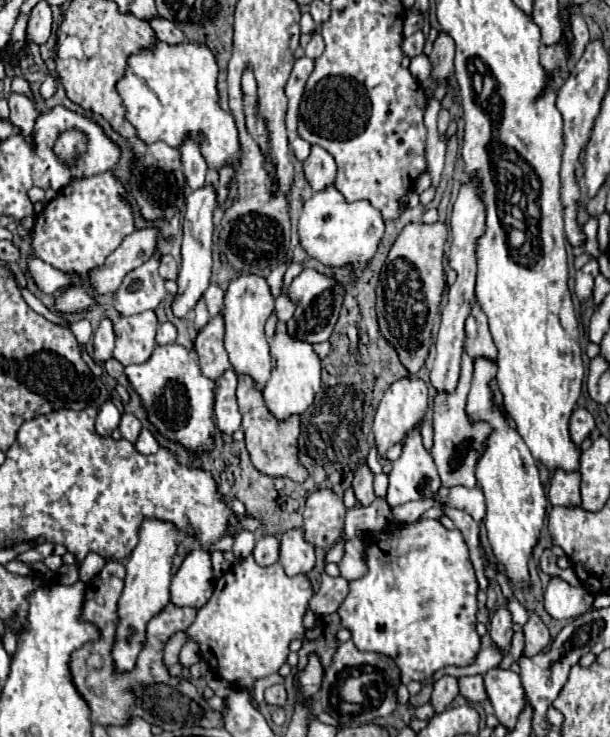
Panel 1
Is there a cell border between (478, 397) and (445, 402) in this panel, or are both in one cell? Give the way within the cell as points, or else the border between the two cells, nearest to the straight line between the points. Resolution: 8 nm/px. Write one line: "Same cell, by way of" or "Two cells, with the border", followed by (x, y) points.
Two cells, with the border (473, 358), (472, 384), (468, 393), (465, 412), (467, 413), (468, 421), (484, 422), (491, 428), (484, 452), (476, 463), (476, 478)

